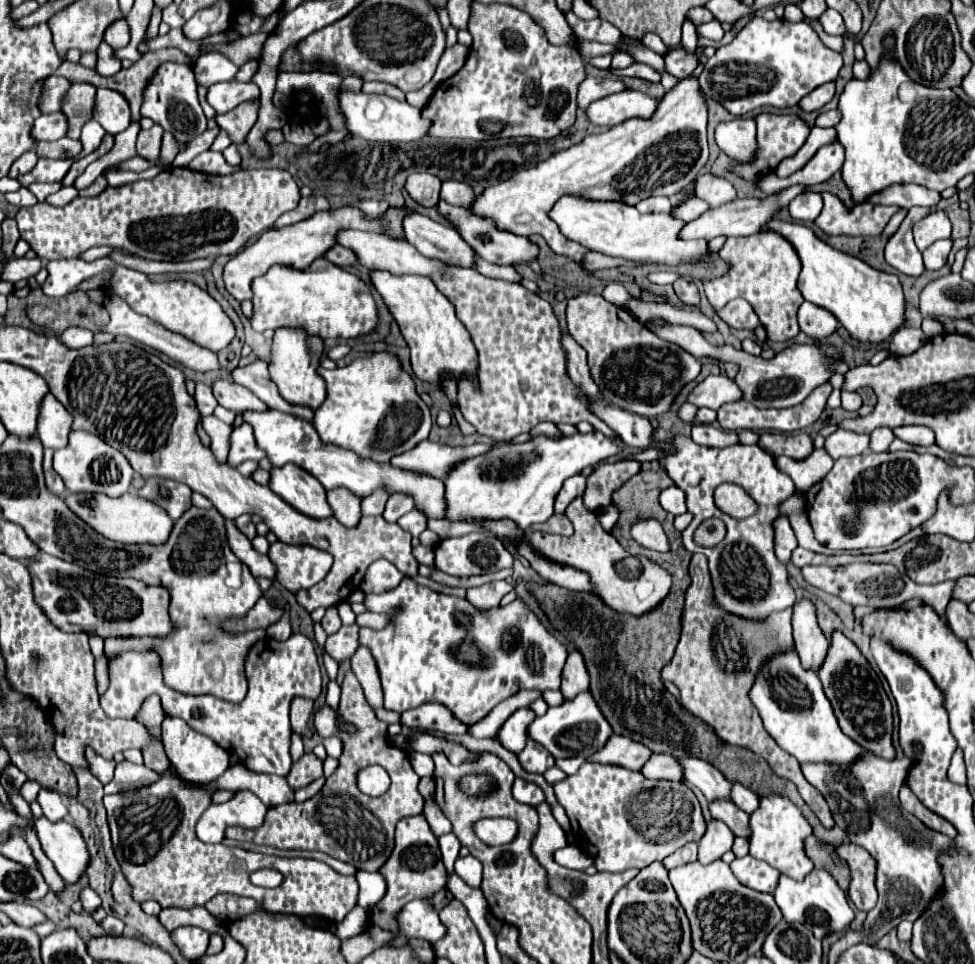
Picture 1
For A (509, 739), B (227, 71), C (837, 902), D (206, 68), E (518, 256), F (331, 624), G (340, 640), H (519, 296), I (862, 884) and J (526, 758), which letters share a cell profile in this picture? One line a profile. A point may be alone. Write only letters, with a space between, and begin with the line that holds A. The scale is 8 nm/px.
A
B D
C
E
F
G
H
I
J

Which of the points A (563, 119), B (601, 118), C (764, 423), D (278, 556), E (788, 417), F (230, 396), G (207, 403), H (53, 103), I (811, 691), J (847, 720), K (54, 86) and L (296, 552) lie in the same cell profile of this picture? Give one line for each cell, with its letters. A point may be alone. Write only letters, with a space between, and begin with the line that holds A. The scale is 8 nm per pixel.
A
B
C E
D L
F
G
H K
I
J

